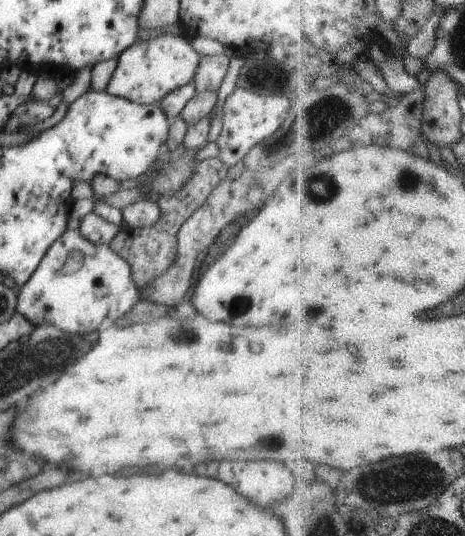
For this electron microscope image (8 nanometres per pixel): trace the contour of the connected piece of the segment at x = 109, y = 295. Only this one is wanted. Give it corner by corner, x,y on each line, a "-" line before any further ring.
65,230
65,233
61,233
61,237
45,253
33,275
17,289
19,299
17,312
35,327
52,325
67,333
91,337
115,326
117,320
126,317
140,300
140,291
131,277
131,265
126,259
117,255
108,245
95,245
87,241
79,230

